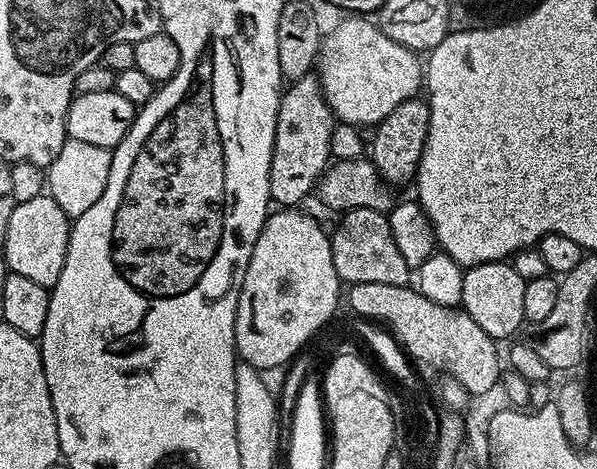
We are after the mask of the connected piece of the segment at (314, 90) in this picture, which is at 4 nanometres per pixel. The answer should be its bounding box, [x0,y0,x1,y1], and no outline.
[270,76,333,206]

